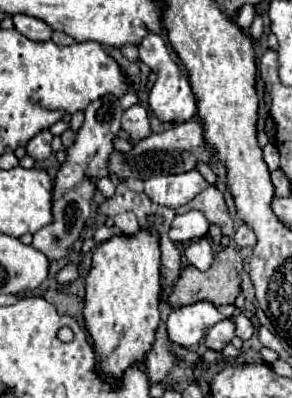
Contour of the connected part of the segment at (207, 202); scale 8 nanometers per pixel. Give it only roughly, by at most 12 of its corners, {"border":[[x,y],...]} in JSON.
{"border":[[220,188],[204,190],[176,212],[200,210],[226,236],[234,222]]}

